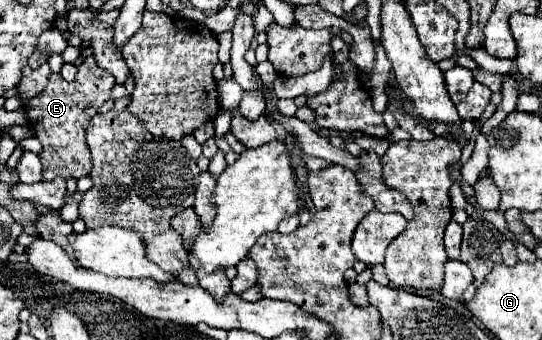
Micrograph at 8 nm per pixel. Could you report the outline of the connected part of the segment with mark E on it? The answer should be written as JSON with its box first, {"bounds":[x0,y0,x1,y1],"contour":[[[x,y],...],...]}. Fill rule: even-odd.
{"bounds":[28,55,114,181],"contour":[[[88,55],[78,67],[74,83],[66,83],[60,73],[52,73],[48,87],[28,103],[28,119],[34,135],[42,143],[42,153],[38,155],[44,165],[44,181],[54,177],[84,177],[92,169],[92,155],[86,143],[86,127],[90,119],[98,113],[100,105],[111,97],[114,77],[96,65],[94,55]]]}

